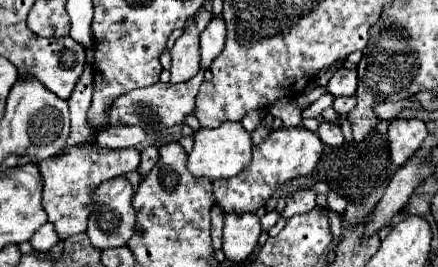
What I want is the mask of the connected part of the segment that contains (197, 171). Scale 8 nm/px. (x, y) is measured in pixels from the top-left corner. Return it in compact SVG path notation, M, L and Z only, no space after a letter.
M224 122L218 128L206 130L200 128L194 134L194 150L188 156L188 170L194 178L232 178L240 174L252 160L252 142L250 142L250 132L240 124L240 122Z

